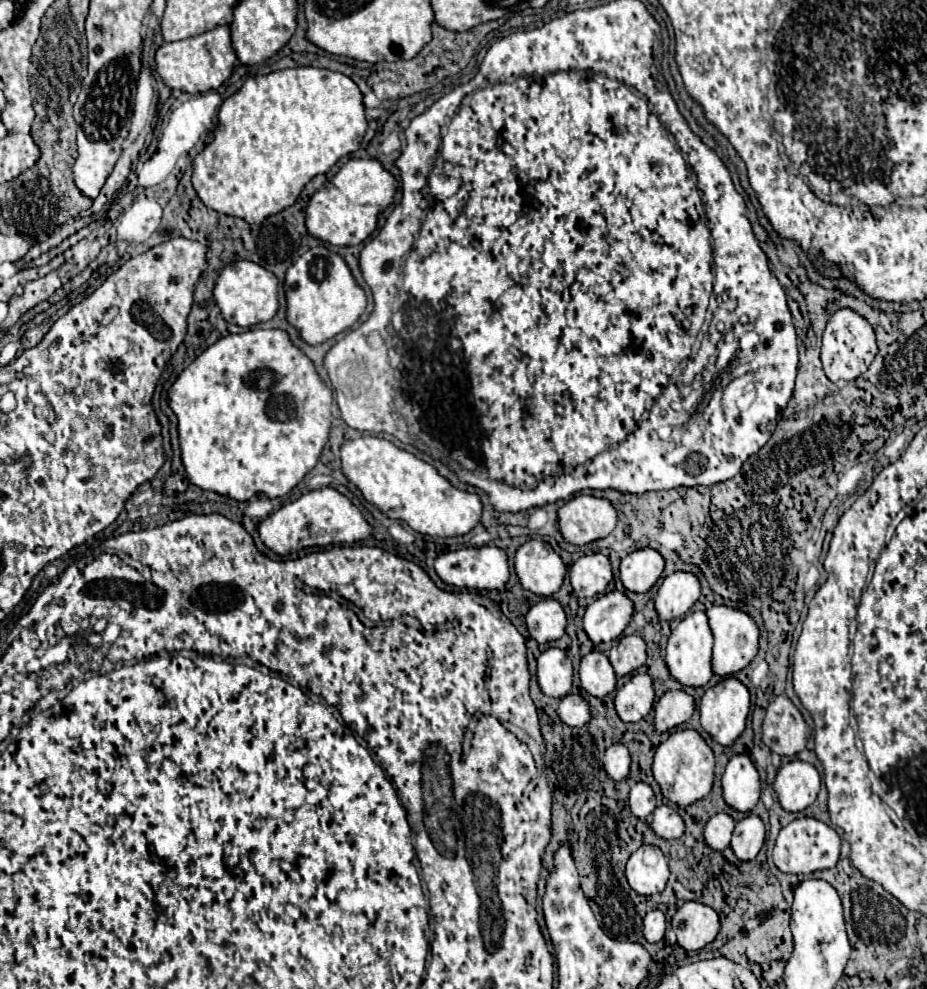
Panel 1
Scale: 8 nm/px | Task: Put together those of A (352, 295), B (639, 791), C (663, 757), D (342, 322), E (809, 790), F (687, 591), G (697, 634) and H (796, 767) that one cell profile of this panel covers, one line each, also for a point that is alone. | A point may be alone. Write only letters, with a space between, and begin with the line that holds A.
A D
B
C
E H
F
G

